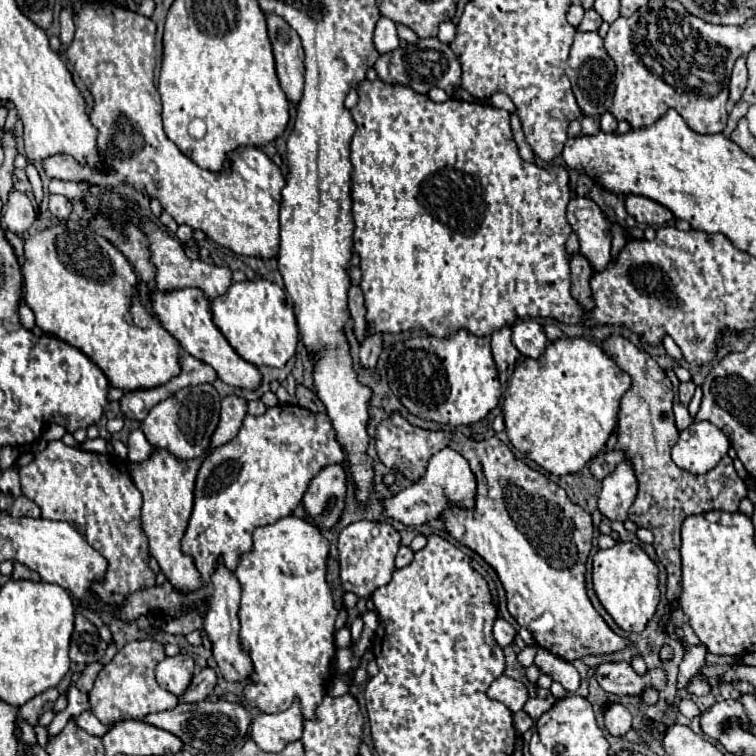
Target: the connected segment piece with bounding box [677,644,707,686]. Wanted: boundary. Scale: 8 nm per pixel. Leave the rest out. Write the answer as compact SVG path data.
M697 644L697 646L691 646L687 652L685 652L685 658L679 666L679 680L677 680L677 686L683 686L687 682L689 676L695 674L695 670L701 670L703 662L705 662L705 654L707 654L707 648L703 644Z

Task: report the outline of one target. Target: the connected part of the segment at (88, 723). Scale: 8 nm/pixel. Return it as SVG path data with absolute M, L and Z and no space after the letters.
M85 710L85 712L81 712L79 716L73 716L71 718L73 722L75 722L75 726L79 726L81 730L85 730L87 734L93 734L93 736L99 736L99 738L103 738L117 722L111 722L111 724L103 724L101 720L97 720L89 710Z

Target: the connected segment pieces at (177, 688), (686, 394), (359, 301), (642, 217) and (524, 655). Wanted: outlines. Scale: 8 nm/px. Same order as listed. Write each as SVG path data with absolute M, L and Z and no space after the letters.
M177 654L173 658L165 658L157 664L155 674L157 674L157 682L161 688L173 692L173 694L183 694L185 688L191 682L193 676L193 658L189 654Z
M689 380L689 382L681 382L679 386L679 398L681 398L681 404L687 406L693 398L693 392L695 392L695 384Z
M359 286L349 288L349 312L355 322L355 328L363 328L365 326L365 300Z
M637 194L625 196L625 210L637 222L645 222L649 226L663 226L669 220L673 220L673 214L665 206L661 206L659 202L653 202L645 196L637 196Z
M525 646L525 648L517 654L519 664L525 666L525 668L529 668L529 666L533 664L533 656L535 656L535 652L537 652L537 646Z

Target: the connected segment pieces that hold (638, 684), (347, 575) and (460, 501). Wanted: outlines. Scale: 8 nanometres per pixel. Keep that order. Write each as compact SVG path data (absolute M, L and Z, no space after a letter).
M599 664L595 670L595 678L605 692L615 696L635 696L641 694L645 688L663 688L665 686L665 672L655 668L645 676L639 676L629 664Z
M355 522L349 524L339 534L339 564L341 564L341 584L345 592L353 592L359 598L367 598L379 586L391 580L395 570L393 560L401 546L399 532L389 522Z
M451 448L439 450L427 466L427 472L409 488L401 490L393 498L385 502L385 514L407 524L407 526L421 526L425 522L437 520L443 516L447 508L473 508L477 494L477 480L473 478L473 472L469 470L469 462L461 454L457 454Z

